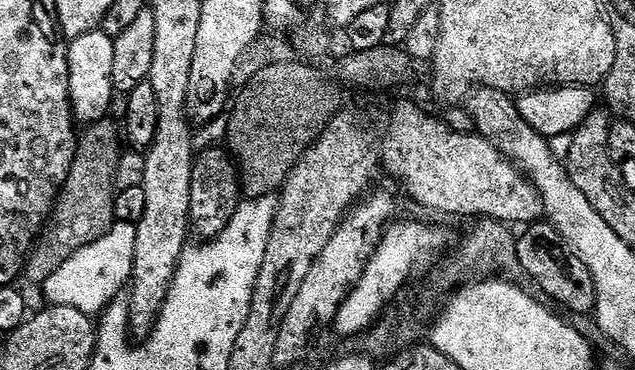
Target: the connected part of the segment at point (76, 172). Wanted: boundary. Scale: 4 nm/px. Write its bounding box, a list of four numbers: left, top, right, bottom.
[16,116,122,314]

